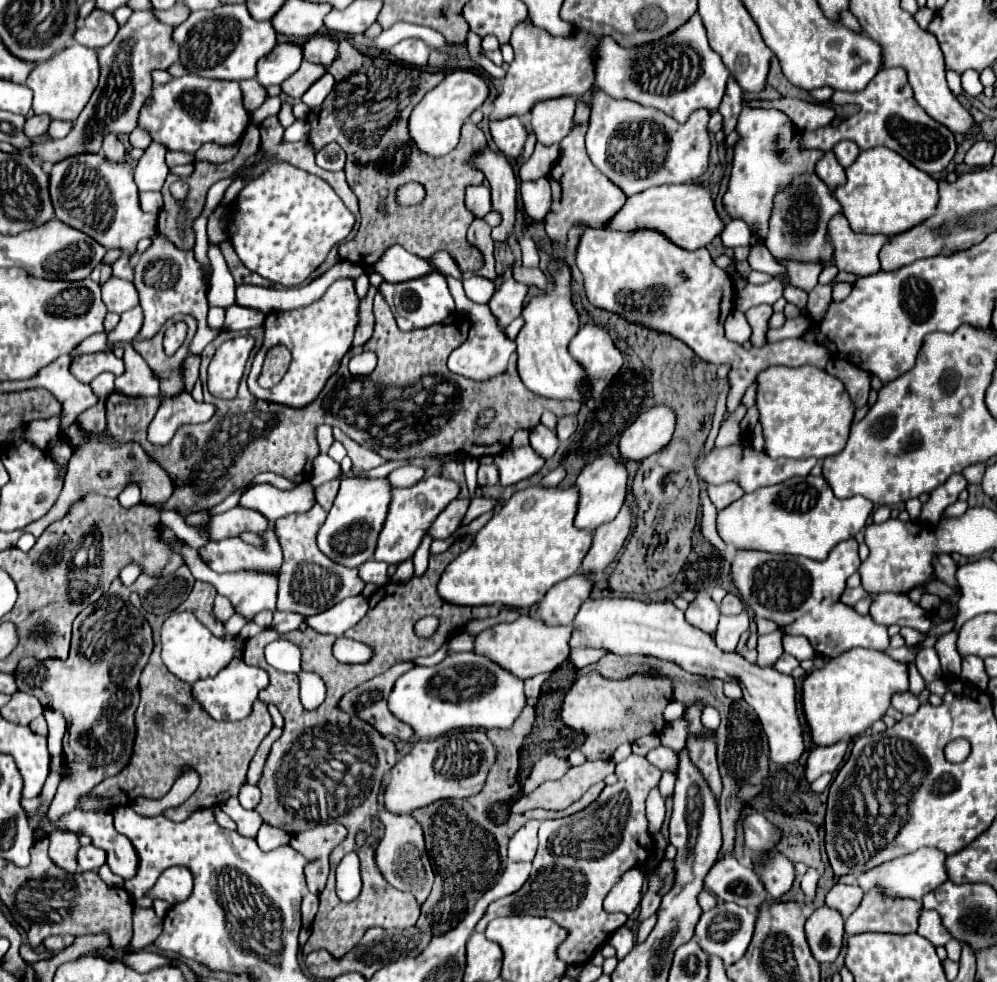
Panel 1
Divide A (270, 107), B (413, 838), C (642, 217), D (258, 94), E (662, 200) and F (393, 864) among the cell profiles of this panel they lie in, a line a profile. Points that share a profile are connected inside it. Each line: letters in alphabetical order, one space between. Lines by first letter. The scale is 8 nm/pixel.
A
B F
C E
D

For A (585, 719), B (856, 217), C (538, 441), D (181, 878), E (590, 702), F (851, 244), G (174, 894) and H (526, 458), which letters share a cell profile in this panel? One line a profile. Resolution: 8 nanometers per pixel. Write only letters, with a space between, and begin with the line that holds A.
A E
B
C
D G
F
H

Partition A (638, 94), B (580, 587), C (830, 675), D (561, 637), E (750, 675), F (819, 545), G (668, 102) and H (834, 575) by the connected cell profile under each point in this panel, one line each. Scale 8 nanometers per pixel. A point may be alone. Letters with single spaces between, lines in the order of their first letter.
A G
B
C
D
E
F
H

